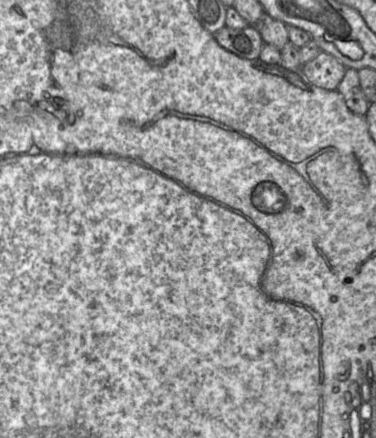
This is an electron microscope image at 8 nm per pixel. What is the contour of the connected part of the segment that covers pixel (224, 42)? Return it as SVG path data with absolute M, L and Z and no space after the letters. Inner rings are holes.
M224 26L213 36L220 47L248 60L259 59L264 46L257 26L248 26L244 29L231 29Z

